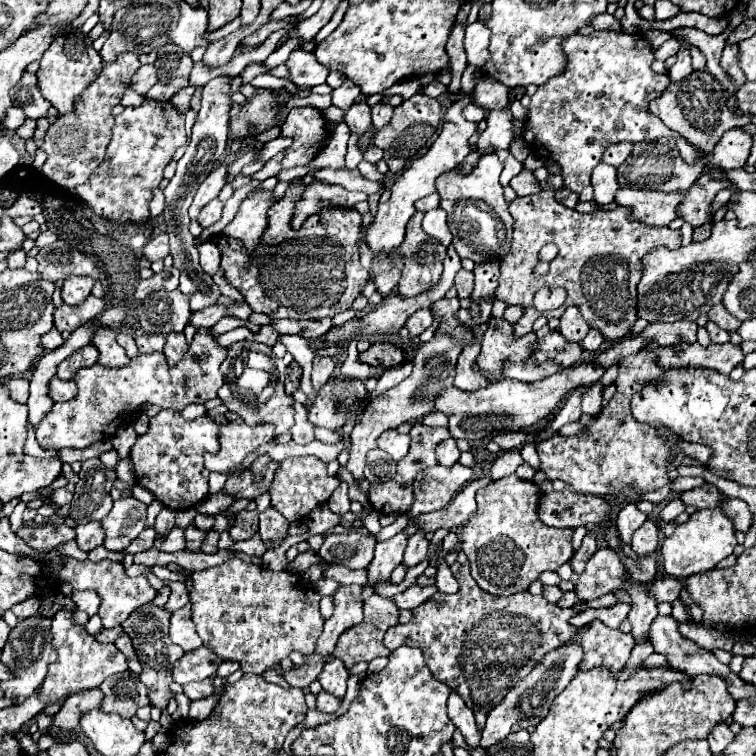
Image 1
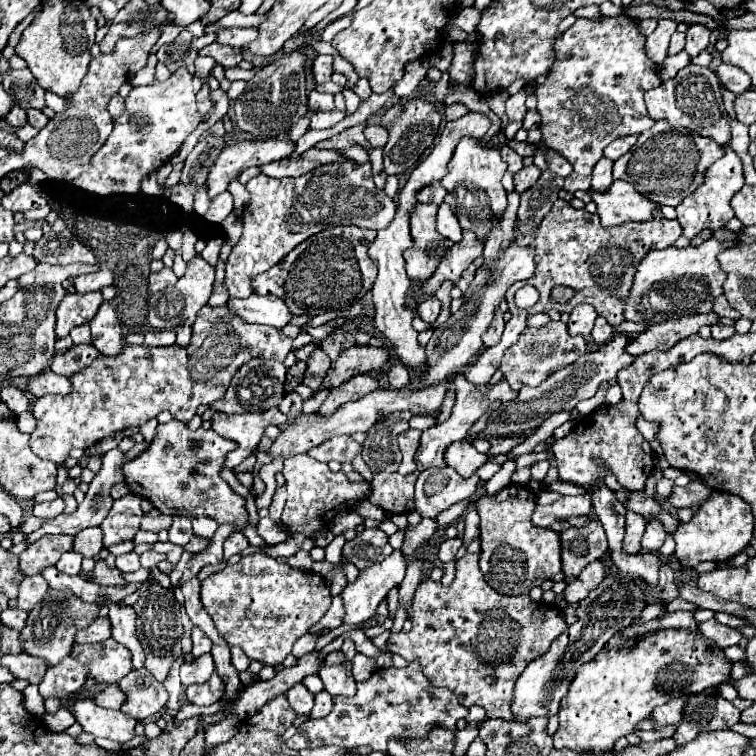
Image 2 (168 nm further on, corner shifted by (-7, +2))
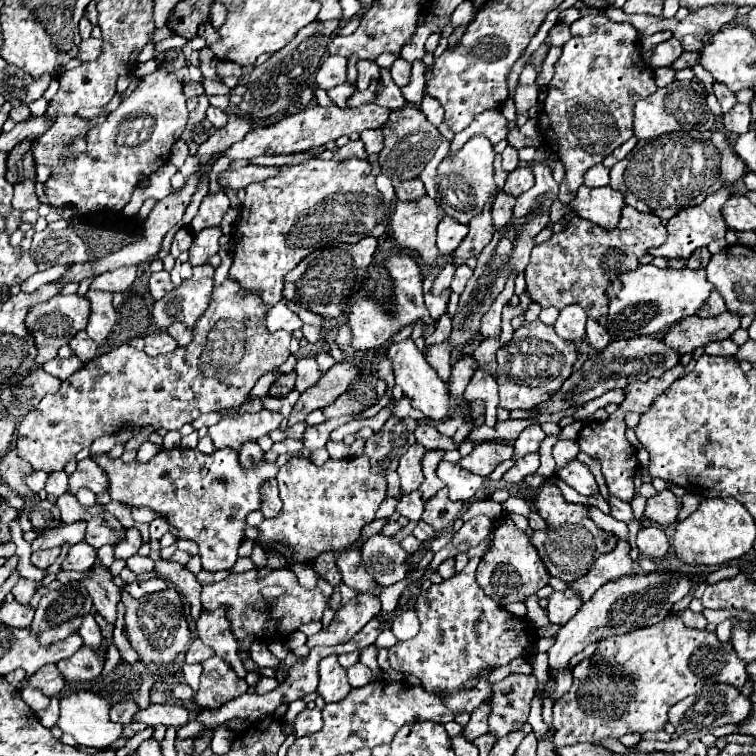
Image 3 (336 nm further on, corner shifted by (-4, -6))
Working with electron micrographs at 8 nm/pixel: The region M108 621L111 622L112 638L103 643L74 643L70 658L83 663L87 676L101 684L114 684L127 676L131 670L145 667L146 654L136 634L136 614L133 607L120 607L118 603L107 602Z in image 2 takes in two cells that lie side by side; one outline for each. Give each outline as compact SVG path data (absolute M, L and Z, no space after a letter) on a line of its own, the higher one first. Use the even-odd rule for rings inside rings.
M107 602L108 621L111 622L112 637L131 651L135 670L145 667L146 654L136 634L136 614L133 607L120 607L118 603Z
M109 638L103 643L74 643L70 658L83 663L87 676L101 684L114 684L133 670L131 651Z

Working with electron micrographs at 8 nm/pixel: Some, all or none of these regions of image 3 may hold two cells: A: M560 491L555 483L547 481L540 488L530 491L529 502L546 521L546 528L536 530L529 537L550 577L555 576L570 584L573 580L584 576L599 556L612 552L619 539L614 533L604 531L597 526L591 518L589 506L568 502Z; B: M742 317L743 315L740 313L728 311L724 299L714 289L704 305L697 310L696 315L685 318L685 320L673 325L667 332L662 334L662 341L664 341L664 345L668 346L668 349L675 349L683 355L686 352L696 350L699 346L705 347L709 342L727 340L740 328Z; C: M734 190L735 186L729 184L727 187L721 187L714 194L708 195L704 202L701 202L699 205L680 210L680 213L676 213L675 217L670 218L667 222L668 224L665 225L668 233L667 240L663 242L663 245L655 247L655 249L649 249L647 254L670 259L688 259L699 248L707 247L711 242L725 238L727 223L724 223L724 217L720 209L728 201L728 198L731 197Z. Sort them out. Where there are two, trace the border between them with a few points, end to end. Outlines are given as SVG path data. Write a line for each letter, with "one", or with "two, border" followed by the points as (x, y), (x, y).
A: one
B: two, border (726, 311), (709, 317), (699, 317), (696, 315)
C: one

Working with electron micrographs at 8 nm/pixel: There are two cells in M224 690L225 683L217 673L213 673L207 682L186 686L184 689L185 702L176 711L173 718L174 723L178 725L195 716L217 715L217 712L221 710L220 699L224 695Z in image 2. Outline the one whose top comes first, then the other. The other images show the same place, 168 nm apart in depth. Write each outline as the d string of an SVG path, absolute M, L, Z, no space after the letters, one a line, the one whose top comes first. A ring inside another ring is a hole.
M213 673L207 682L191 684L184 689L185 702L197 704L197 706L211 706L222 699L225 683L217 673Z
M218 700L215 704L211 704L211 706L197 706L197 704L191 704L188 702L184 702L182 707L176 711L176 715L173 718L174 723L178 725L179 723L184 722L188 718L193 718L195 716L213 716L217 715L217 712L221 710L221 701Z

